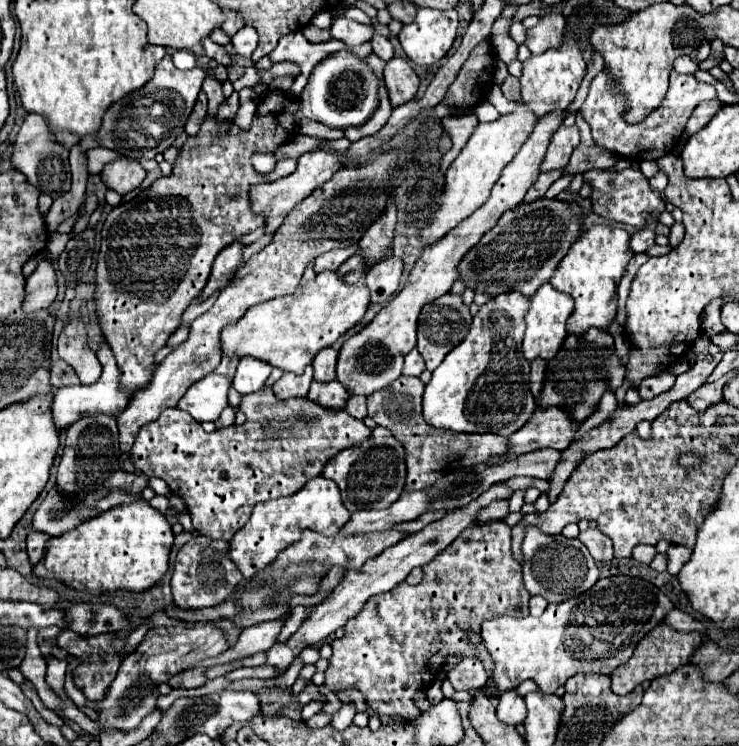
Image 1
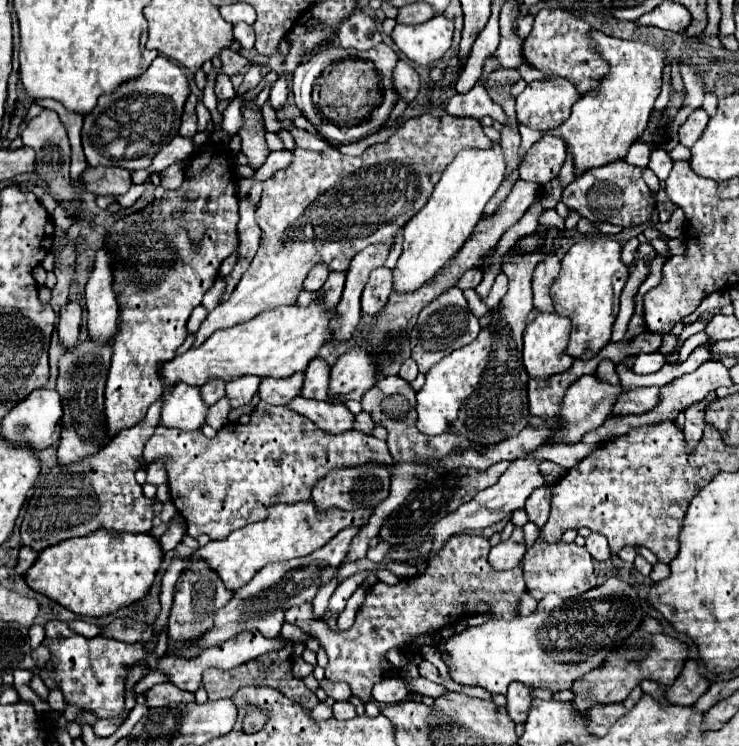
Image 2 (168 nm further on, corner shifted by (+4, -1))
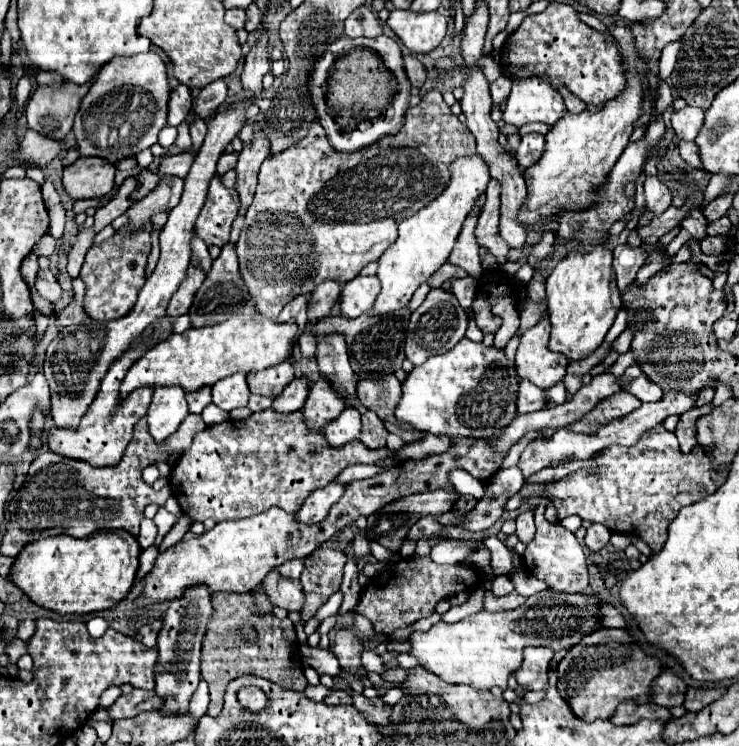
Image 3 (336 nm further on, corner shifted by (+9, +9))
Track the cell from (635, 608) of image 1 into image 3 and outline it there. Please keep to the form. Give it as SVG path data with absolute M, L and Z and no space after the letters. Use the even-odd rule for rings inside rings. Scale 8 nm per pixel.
M540 590L516 610L494 614L482 610L454 624L438 622L428 632L414 632L410 636L410 654L414 654L426 670L438 674L444 682L468 684L484 690L500 686L506 690L508 676L522 666L522 650L526 646L544 646L552 652L570 650L584 636L600 628L600 606L600 594Z

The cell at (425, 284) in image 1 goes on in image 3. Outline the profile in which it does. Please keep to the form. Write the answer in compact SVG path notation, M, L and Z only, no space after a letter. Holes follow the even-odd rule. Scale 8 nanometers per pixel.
M322 376L318 382L312 384L308 400L304 404L304 418L310 426L310 430L322 430L324 424L338 418L338 414L346 408L344 398L328 384L328 380Z

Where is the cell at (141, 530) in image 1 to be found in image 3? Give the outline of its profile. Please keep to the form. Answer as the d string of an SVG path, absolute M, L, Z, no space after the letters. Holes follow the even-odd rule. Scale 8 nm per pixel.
M96 532L88 538L50 536L40 538L16 556L10 580L28 594L32 602L58 614L88 614L116 606L132 588L138 572L138 540L120 532Z

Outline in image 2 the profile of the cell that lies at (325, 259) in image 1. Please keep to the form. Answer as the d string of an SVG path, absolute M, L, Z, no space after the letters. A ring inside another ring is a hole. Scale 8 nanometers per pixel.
M315 266L309 272L309 276L307 276L305 284L303 284L303 290L307 290L307 292L319 292L323 288L325 280L327 280L327 274L329 274L329 270L325 266Z

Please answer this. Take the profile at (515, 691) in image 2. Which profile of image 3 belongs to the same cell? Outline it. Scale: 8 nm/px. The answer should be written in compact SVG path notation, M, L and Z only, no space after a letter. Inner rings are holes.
M528 646L524 650L524 664L520 670L514 672L514 678L520 688L524 690L544 690L548 686L548 664L552 660L552 650L536 650L534 646Z

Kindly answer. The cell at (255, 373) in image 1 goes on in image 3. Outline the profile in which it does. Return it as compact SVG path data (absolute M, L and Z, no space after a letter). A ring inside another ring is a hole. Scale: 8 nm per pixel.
M232 374L216 382L216 386L212 386L212 402L228 412L246 406L248 394L250 390L246 384L246 374Z

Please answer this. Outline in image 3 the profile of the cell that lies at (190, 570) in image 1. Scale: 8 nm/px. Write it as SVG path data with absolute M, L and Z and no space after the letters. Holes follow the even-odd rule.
M190 586L176 600L170 600L170 608L164 616L162 630L158 634L158 670L156 670L156 688L154 692L164 698L162 712L176 714L188 710L188 700L200 682L200 650L202 640L208 628L208 622L214 614L212 592L202 586Z

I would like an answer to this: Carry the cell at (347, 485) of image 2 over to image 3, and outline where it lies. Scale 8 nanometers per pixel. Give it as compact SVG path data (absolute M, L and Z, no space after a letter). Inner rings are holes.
M330 482L328 486L320 488L320 490L314 490L306 498L304 506L296 512L296 518L300 522L304 522L304 524L318 524L318 522L322 522L326 518L328 510L330 510L330 506L340 500L344 490L346 490L346 484L340 484L340 482Z

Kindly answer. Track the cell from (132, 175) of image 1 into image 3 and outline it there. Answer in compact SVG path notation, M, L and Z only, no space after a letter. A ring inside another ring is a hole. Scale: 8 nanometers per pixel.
M80 156L64 168L64 188L74 200L104 196L114 188L116 166L104 158Z

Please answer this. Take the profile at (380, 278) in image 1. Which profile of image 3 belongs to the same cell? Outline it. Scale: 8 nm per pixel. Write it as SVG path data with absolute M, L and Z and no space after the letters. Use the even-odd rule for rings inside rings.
M356 276L348 284L342 286L340 294L340 306L342 316L356 318L364 312L368 312L374 306L376 296L380 294L380 280L374 276Z

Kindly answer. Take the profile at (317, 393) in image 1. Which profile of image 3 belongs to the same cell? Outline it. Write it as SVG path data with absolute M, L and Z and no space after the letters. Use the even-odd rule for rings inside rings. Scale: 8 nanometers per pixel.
M356 408L342 410L340 418L324 426L324 436L330 446L342 446L360 438L360 412Z

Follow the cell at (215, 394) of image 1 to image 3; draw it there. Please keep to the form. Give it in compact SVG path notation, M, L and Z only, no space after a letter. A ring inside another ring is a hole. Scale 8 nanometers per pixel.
M156 386L152 404L148 408L148 428L156 442L164 442L170 434L176 432L180 422L188 416L186 392L180 386Z

